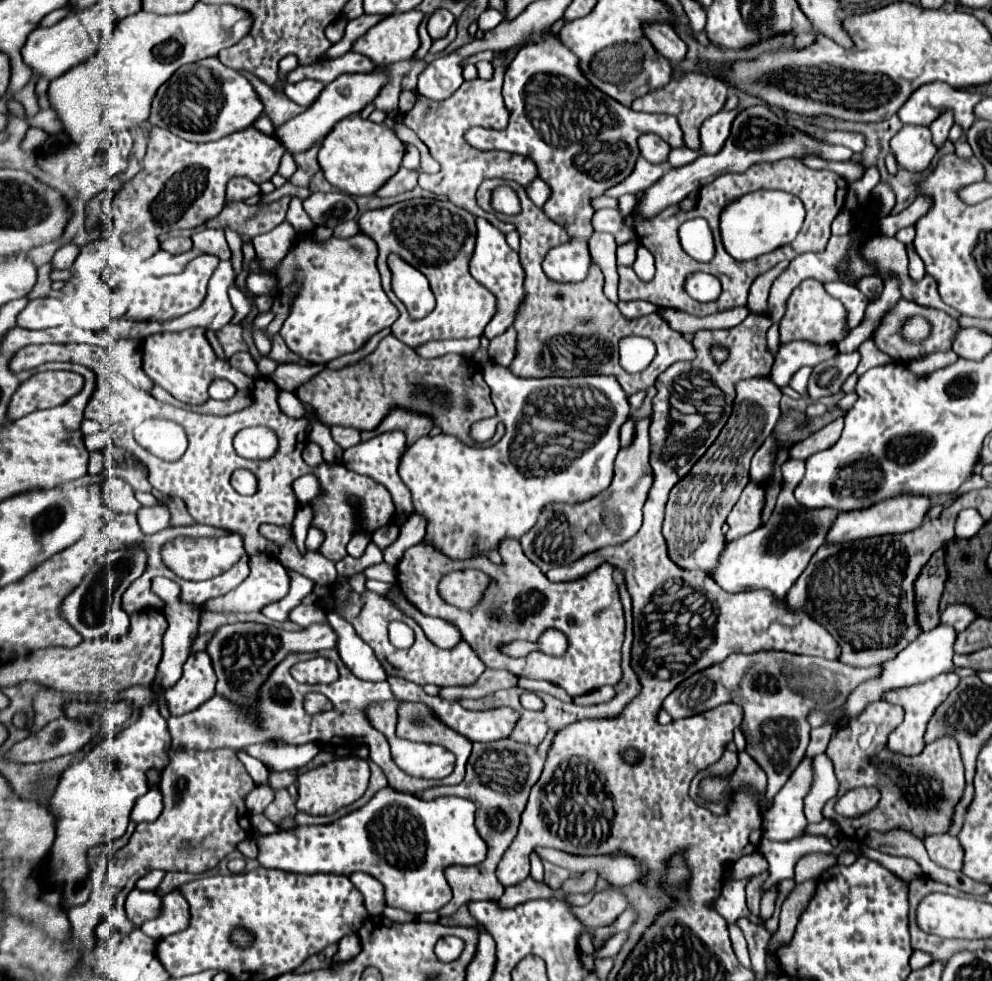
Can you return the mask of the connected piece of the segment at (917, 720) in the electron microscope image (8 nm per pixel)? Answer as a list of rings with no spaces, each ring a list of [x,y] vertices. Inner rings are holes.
[[[949,673],[949,675],[939,675],[935,679],[929,679],[925,683],[919,683],[919,685],[913,685],[913,687],[905,687],[901,691],[891,691],[887,693],[883,699],[885,701],[899,701],[899,705],[905,709],[905,721],[889,735],[889,741],[893,741],[901,751],[895,751],[895,753],[901,753],[901,755],[919,755],[925,747],[923,743],[923,733],[925,733],[925,727],[927,727],[927,721],[931,719],[935,707],[941,705],[941,701],[947,699],[947,695],[957,687],[959,683],[959,677]]]

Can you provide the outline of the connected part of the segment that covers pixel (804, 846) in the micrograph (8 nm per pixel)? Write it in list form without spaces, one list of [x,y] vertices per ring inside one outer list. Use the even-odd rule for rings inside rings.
[[[803,835],[803,839],[795,839],[789,843],[775,843],[763,839],[759,849],[763,851],[767,863],[769,863],[769,883],[775,885],[781,879],[793,877],[793,867],[799,857],[813,853],[813,851],[833,851],[829,837],[825,835]]]

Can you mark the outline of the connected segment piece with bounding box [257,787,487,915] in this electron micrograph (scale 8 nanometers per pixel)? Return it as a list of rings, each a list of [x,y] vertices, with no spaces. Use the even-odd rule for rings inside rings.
[[[391,787],[377,791],[371,801],[367,801],[361,809],[329,823],[329,825],[311,825],[311,827],[295,827],[293,819],[285,819],[281,829],[273,835],[265,835],[257,839],[259,847],[259,863],[269,869],[283,869],[293,873],[335,873],[335,875],[351,875],[355,871],[367,873],[375,877],[385,889],[385,903],[389,907],[397,907],[409,913],[423,911],[439,911],[443,905],[451,901],[451,887],[445,881],[445,867],[449,865],[477,865],[485,859],[487,845],[481,839],[475,827],[475,805],[463,797],[437,797],[431,801],[419,799],[411,793],[401,793]]]

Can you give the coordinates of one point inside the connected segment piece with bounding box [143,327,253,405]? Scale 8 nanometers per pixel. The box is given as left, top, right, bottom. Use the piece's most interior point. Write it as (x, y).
(184, 364)

